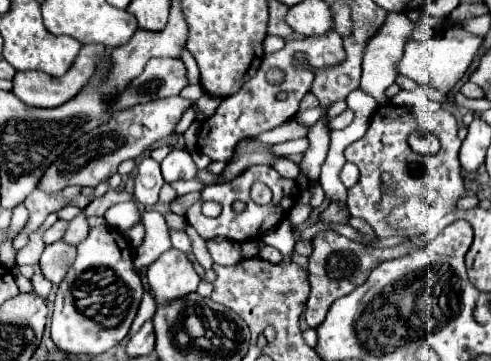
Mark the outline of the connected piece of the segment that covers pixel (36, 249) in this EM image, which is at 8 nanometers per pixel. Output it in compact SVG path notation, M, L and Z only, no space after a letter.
M50 214L50 216L44 220L44 224L42 224L36 232L32 232L28 244L26 244L22 250L18 250L18 254L16 254L16 256L18 256L18 258L16 258L18 264L36 264L36 262L38 262L38 258L40 258L40 254L42 254L42 250L44 250L42 234L44 234L44 230L50 228L56 220L58 220L58 216L56 216L56 214Z

